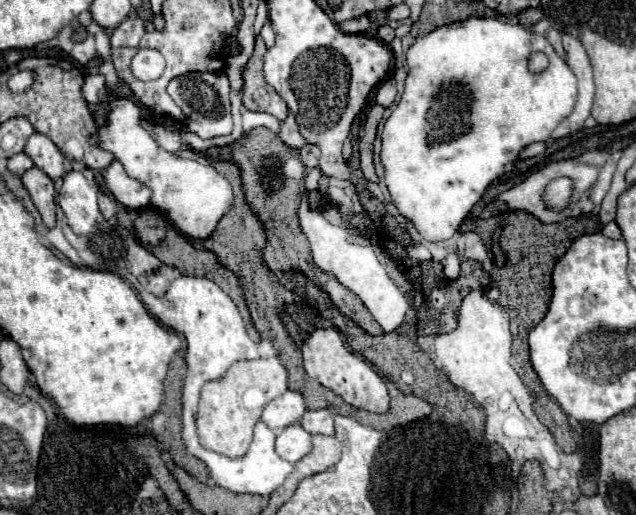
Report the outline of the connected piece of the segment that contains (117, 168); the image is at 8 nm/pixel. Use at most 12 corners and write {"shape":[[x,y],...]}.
{"shape":[[119,161],[105,169],[105,187],[127,209],[149,205],[151,191]]}

